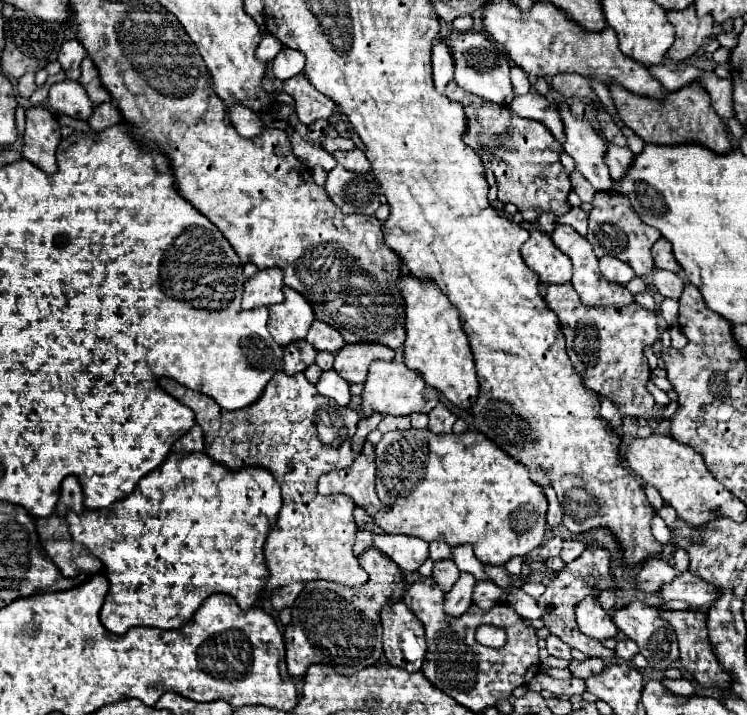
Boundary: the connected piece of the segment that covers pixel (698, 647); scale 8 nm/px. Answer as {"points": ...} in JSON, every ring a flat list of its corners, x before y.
{"points":[[687,609,687,611,665,611,663,617,665,617,665,621,671,621,671,625,675,629,675,635,679,639,679,651,681,651,683,669,687,669,703,687,723,687,723,685,729,687,731,679,725,673,725,669,719,665,717,657,711,651,709,639,707,639,707,623,705,623,707,617,705,617,705,613,693,611,693,609]]}

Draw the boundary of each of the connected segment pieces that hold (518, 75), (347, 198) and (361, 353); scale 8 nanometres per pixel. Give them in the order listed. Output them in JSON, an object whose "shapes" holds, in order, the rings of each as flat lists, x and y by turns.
{"shapes":[[[517,65,511,67,511,83,513,83,517,95,523,95,523,93,529,93,531,91,529,75,521,67,517,67]],[[337,165,329,171,325,191,343,213,373,215,379,207,379,183,373,173,353,173]],[[361,343,361,345,345,345,335,353,333,369,347,383,363,383,367,377,369,363,373,359,393,361,393,349,379,343]]]}

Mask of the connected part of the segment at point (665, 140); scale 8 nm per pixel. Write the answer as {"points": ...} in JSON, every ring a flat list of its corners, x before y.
{"points":[[611,81,607,87,623,123,631,127,645,143,655,143,655,145,657,143,663,145,699,143,709,147,715,153,727,153,731,149,731,139,725,129,725,123,721,117,717,117,715,109,711,107,709,93,705,93,705,87,699,85,697,81,693,81,693,85,685,85,685,89,665,93,661,101,653,97,635,95,625,87,617,85,617,81]]}

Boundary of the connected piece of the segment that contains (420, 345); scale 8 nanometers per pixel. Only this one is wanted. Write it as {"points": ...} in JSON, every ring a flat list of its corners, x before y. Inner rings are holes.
{"points":[[411,273,401,275,397,279,397,289,401,289,401,297,405,301,405,365,409,369,417,369,425,377,425,383,439,389,453,405,469,409,469,405,477,399,479,383,457,309,431,279,417,279]]}

